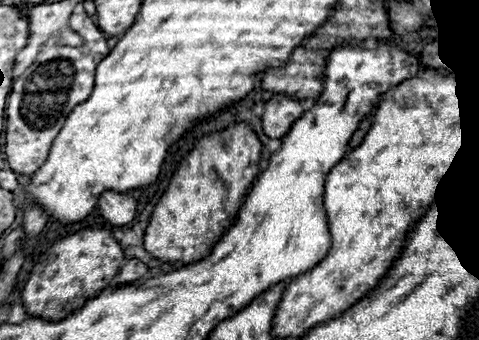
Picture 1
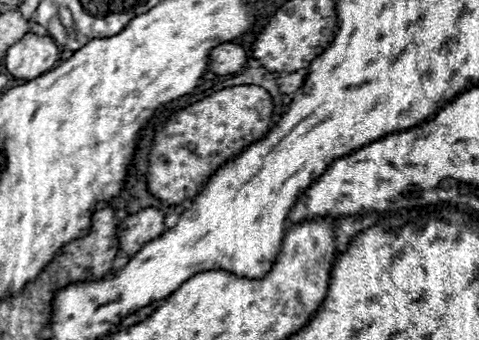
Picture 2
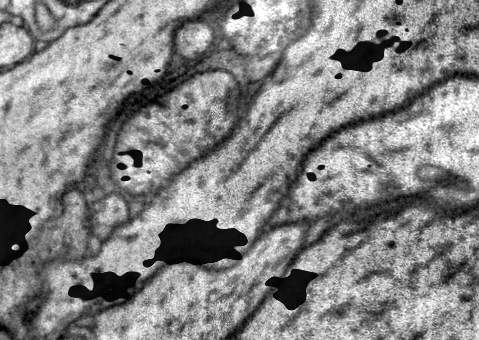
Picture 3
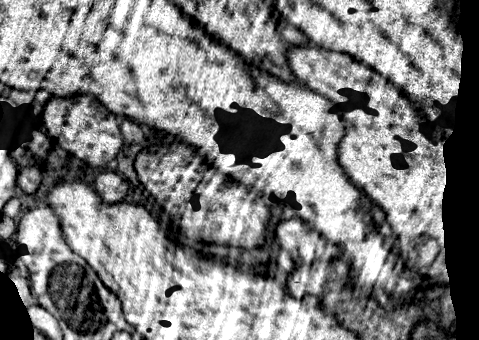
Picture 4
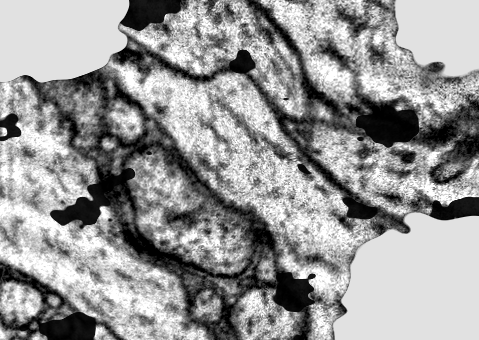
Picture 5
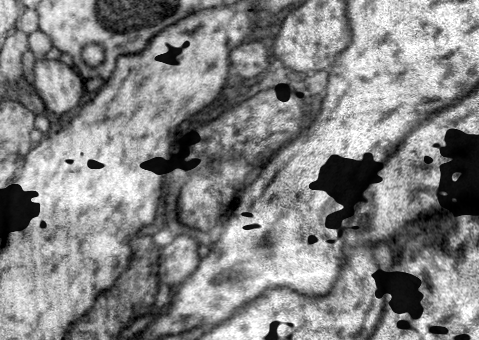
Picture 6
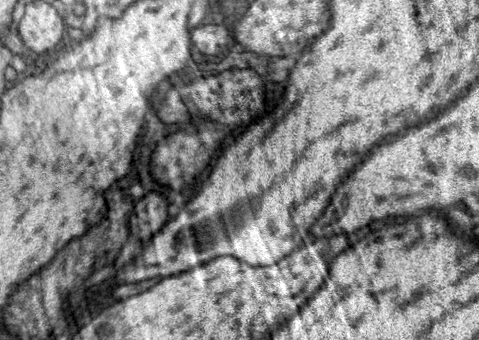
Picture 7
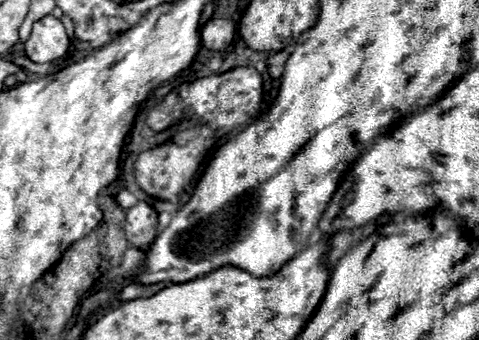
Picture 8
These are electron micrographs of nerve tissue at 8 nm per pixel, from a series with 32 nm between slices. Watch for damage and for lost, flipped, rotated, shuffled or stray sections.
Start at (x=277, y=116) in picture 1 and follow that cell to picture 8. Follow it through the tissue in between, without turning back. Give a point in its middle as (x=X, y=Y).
(x=142, y=222)

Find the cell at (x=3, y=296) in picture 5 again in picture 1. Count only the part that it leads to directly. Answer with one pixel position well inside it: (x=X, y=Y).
(x=117, y=7)

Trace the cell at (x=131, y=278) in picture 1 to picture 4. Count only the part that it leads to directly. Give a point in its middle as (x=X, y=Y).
(x=133, y=132)

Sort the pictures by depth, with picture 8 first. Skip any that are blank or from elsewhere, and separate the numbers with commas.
8, 7, 6, 5, 4, 3, 2, 1

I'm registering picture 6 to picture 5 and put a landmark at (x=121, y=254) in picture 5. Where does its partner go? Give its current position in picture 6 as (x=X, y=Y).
(x=163, y=131)

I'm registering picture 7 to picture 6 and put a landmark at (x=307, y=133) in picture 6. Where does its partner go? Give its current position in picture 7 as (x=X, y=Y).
(x=272, y=120)

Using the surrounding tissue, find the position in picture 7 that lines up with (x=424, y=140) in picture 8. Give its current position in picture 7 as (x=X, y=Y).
(x=427, y=152)

